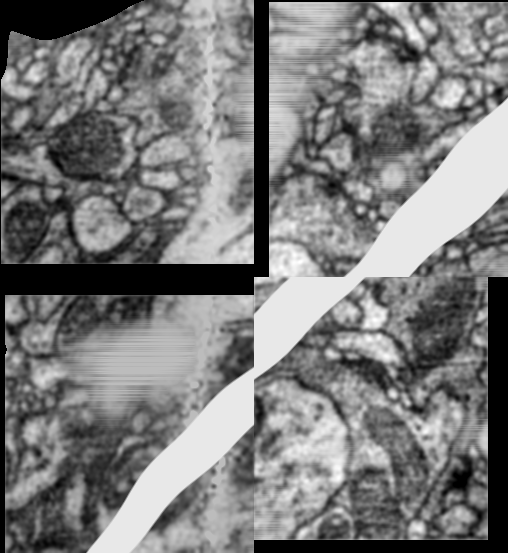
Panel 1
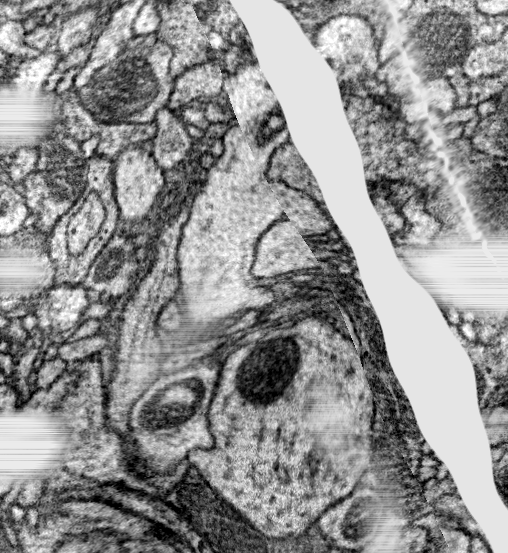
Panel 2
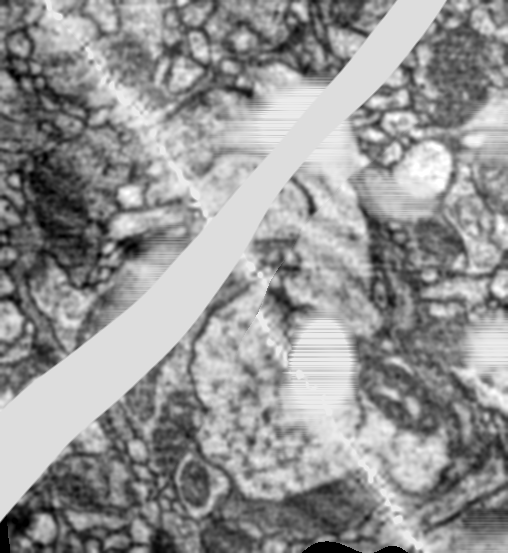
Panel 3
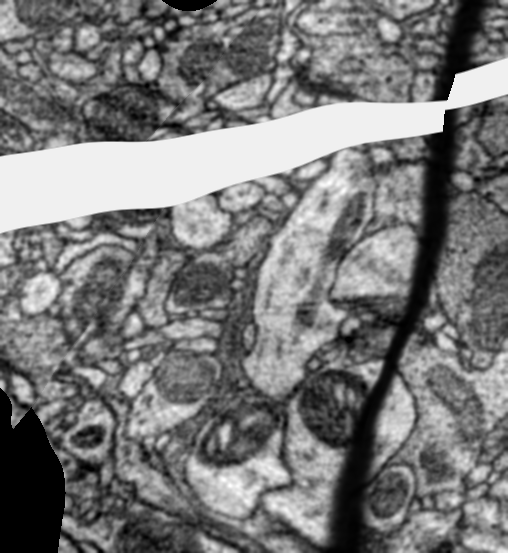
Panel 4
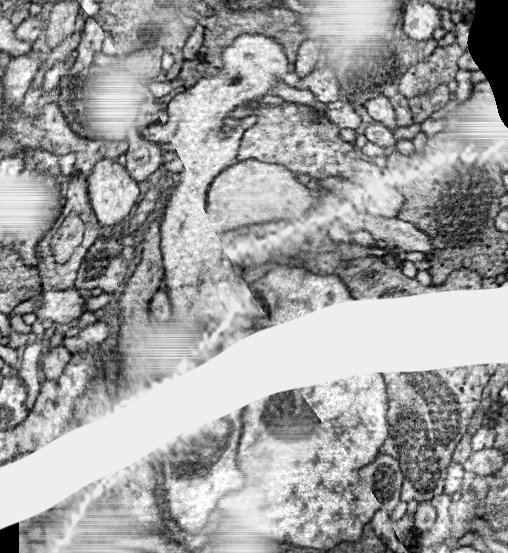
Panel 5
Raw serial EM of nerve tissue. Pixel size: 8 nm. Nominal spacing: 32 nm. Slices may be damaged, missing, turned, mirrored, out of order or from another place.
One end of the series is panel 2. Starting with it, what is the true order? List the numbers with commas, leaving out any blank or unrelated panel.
2, 5, 1, 3, 4

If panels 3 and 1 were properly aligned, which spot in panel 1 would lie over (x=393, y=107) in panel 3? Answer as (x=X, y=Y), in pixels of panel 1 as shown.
(x=153, y=186)

